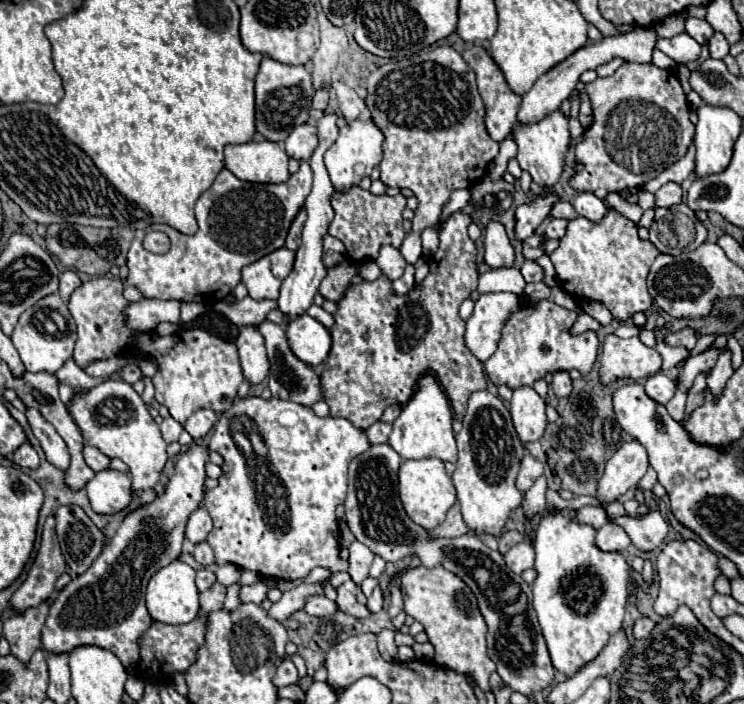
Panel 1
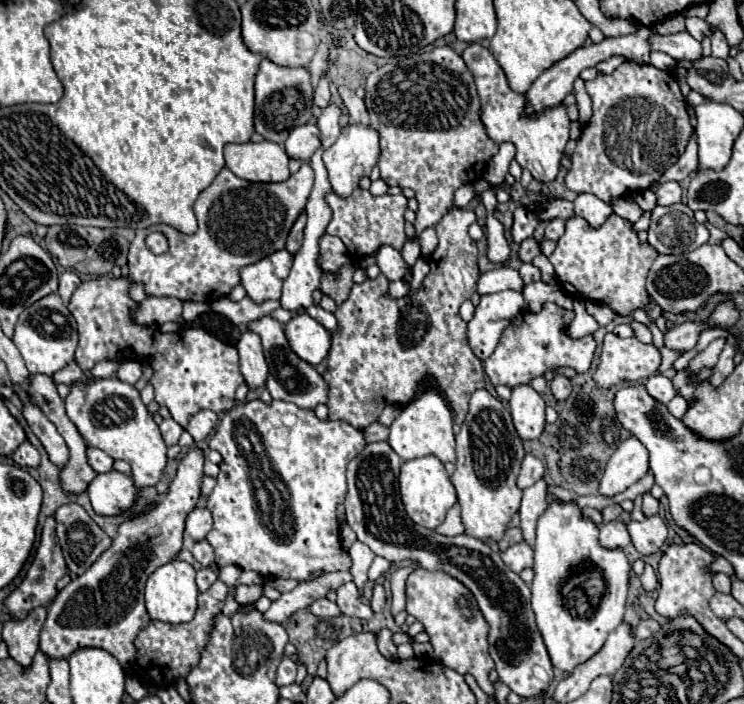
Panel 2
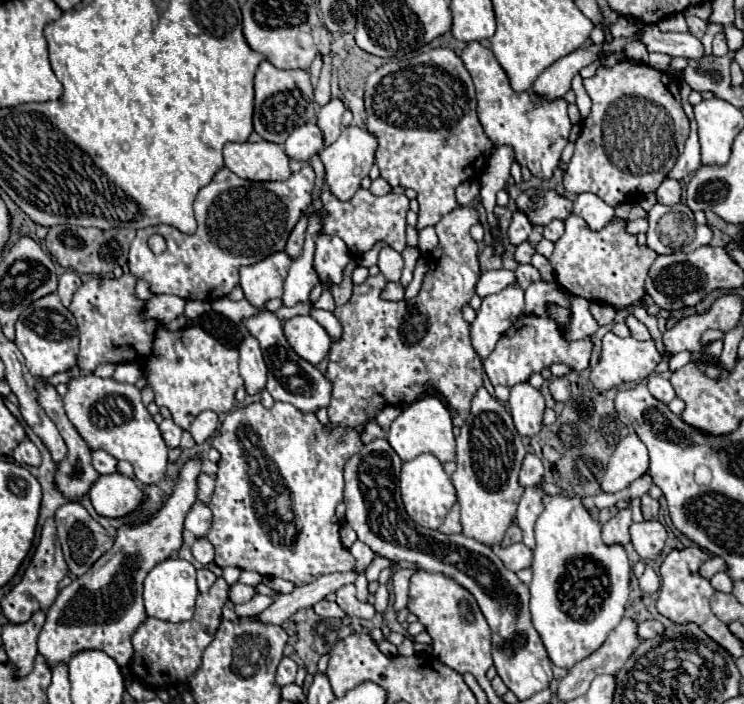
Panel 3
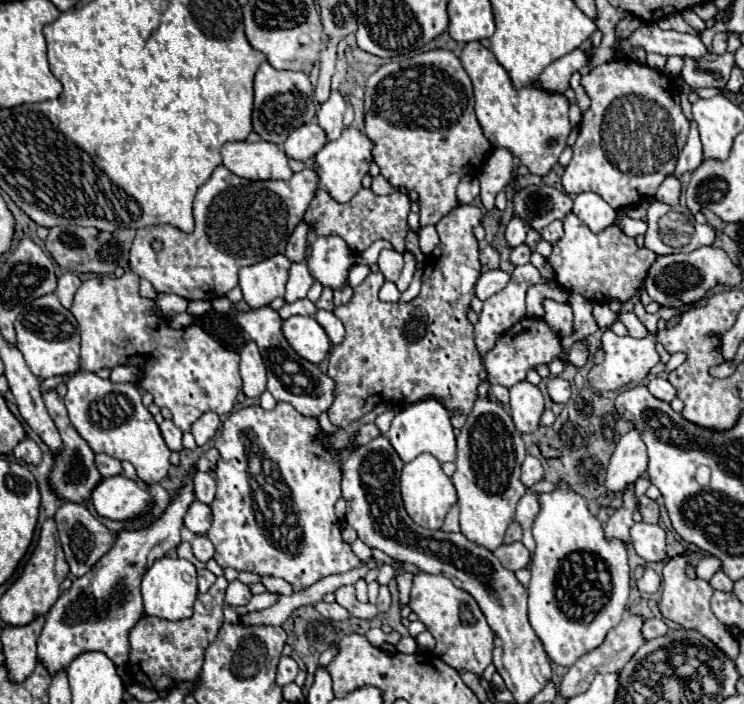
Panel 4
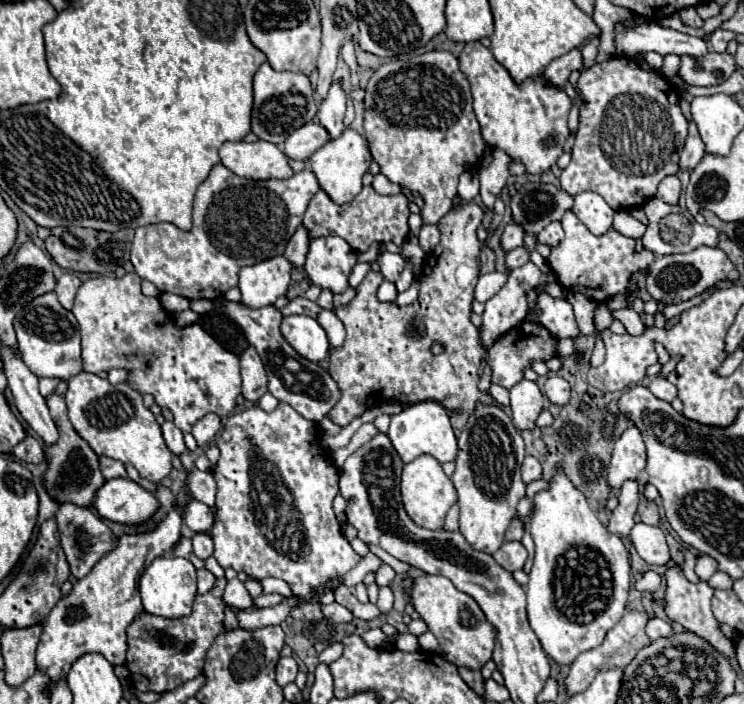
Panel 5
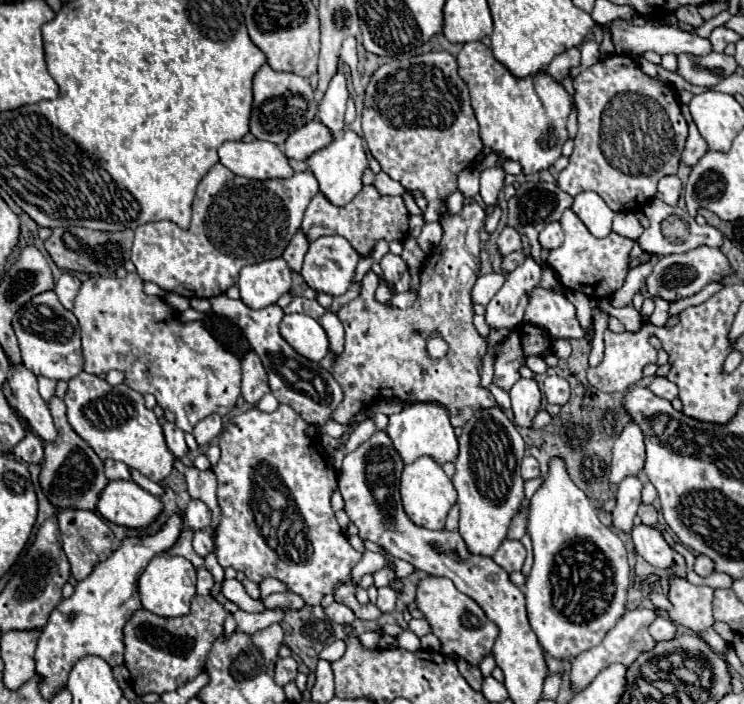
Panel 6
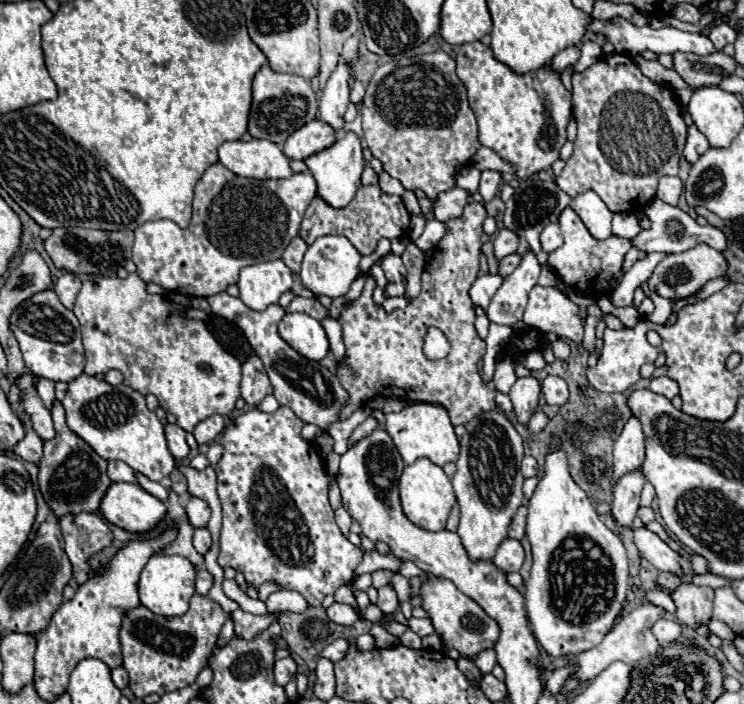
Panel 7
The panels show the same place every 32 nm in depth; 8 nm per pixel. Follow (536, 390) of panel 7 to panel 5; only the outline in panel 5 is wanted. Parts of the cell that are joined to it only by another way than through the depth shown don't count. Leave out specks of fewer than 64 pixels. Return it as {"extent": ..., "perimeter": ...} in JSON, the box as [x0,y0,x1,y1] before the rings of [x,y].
{"extent":[510,380,544,430],"perimeter":[[[520,380],[510,388],[512,420],[518,430],[534,430],[536,420],[544,408],[544,398],[538,386],[530,380]]]}

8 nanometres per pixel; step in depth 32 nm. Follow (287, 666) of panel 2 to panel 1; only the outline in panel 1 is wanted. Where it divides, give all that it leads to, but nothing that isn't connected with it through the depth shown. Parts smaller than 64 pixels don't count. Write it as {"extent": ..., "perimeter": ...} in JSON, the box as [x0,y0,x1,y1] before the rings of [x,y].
{"extent":[274,658,298,688],"perimeter":[[[284,658],[282,664],[278,666],[276,670],[276,676],[274,676],[274,684],[280,688],[280,686],[290,686],[290,684],[296,684],[298,682],[298,672],[296,672],[296,666],[292,664],[290,658]]]}

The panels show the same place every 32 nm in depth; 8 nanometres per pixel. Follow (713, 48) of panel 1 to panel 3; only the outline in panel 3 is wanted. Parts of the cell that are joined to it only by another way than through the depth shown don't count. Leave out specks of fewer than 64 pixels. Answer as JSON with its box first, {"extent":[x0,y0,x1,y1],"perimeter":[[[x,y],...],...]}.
{"extent":[712,32,728,56],"perimeter":[[[718,32],[716,36],[714,36],[714,42],[712,42],[712,54],[714,56],[726,56],[728,54],[728,46],[726,46],[726,36],[722,34],[722,32]]]}

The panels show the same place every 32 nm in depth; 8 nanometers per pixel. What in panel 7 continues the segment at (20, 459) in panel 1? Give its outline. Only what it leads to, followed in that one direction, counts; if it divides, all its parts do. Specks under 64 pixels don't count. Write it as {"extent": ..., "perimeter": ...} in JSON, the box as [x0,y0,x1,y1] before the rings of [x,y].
{"extent":[14,414,42,464],"perimeter":[[[20,414],[24,426],[26,426],[26,436],[24,440],[20,440],[16,446],[14,446],[14,454],[26,462],[34,462],[38,464],[40,458],[42,458],[42,440],[38,438],[38,434],[32,430],[32,424],[28,420],[26,414]]]}

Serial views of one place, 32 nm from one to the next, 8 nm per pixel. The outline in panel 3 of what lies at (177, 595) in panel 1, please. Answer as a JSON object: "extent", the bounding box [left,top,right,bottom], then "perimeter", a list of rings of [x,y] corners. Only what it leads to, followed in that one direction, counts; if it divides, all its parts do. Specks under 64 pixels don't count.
{"extent":[144,558,196,622],"perimeter":[[[170,558],[158,564],[144,580],[144,606],[150,618],[166,620],[166,622],[186,622],[194,616],[196,608],[196,568],[180,558]]]}

